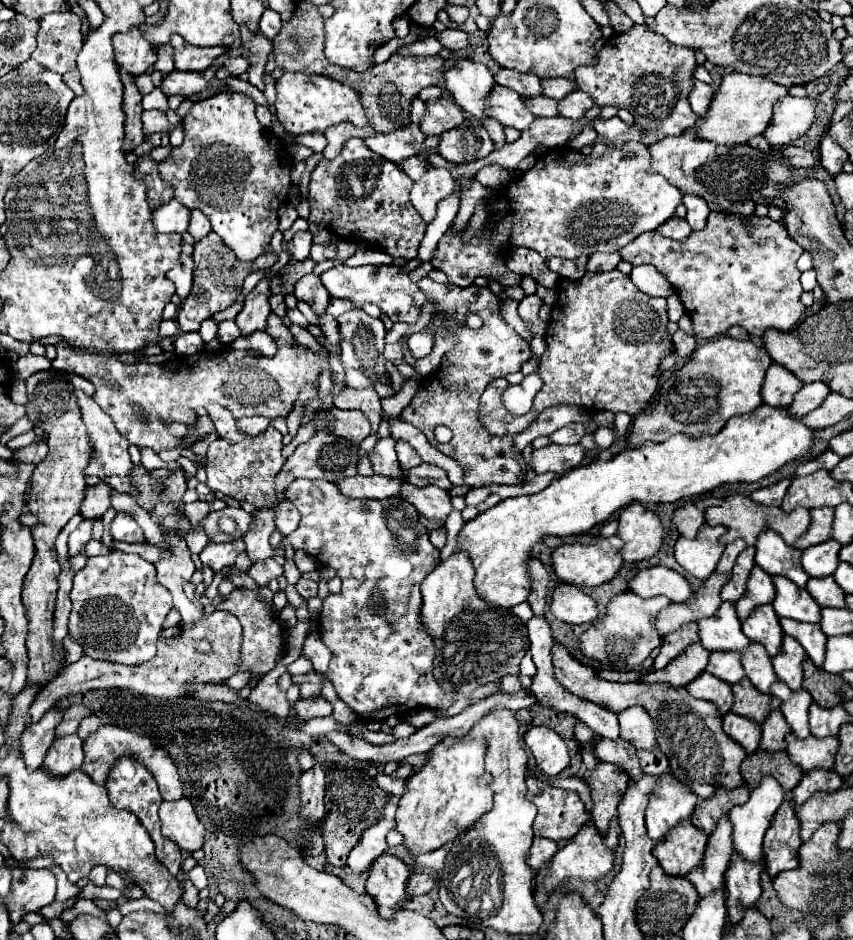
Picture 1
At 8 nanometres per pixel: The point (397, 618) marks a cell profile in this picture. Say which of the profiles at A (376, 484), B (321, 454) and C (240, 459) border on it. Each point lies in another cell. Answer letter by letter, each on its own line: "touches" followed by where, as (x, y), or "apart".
A: touches (362, 498)
B: touches (306, 478)
C: touches (297, 511)

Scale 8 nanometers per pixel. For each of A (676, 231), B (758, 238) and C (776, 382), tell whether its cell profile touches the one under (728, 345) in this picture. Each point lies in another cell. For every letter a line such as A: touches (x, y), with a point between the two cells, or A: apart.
A: apart
B: touches (715, 336)
C: touches (763, 381)

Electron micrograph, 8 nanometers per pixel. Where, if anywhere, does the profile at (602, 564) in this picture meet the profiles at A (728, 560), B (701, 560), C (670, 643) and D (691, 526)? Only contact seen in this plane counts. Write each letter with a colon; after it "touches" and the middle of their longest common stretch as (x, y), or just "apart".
A: apart
B: apart
C: apart
D: apart

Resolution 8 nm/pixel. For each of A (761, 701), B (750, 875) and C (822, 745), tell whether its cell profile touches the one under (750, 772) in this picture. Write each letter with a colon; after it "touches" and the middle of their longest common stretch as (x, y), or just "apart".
A: apart
B: apart
C: touches (793, 762)

